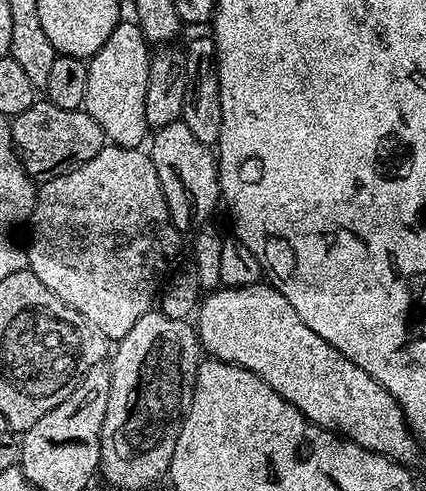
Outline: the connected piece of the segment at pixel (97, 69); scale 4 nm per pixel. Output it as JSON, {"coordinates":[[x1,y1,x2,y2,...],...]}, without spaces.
{"coordinates":[[122,20,107,36,107,44,99,48,87,65,87,96,83,107,105,133,106,143,138,149,150,133,147,124,147,80,149,79,150,43,145,41,141,27,133,20]]}

